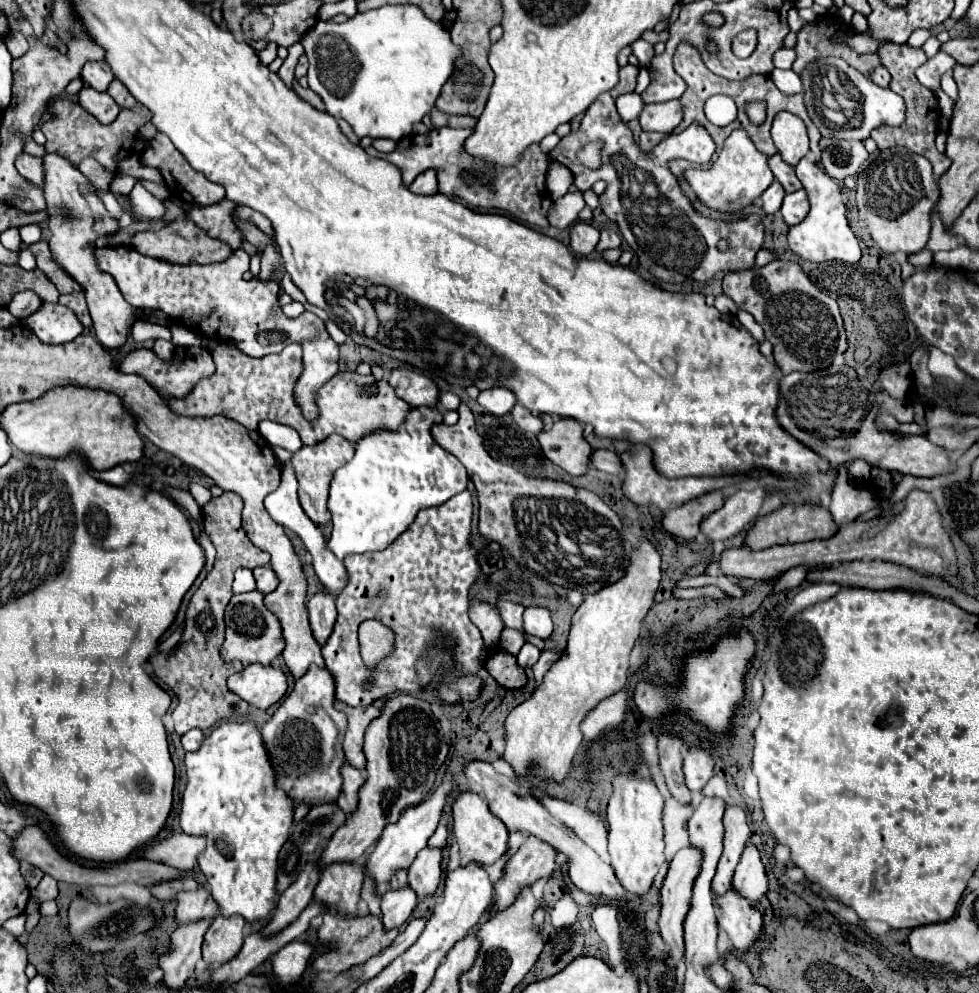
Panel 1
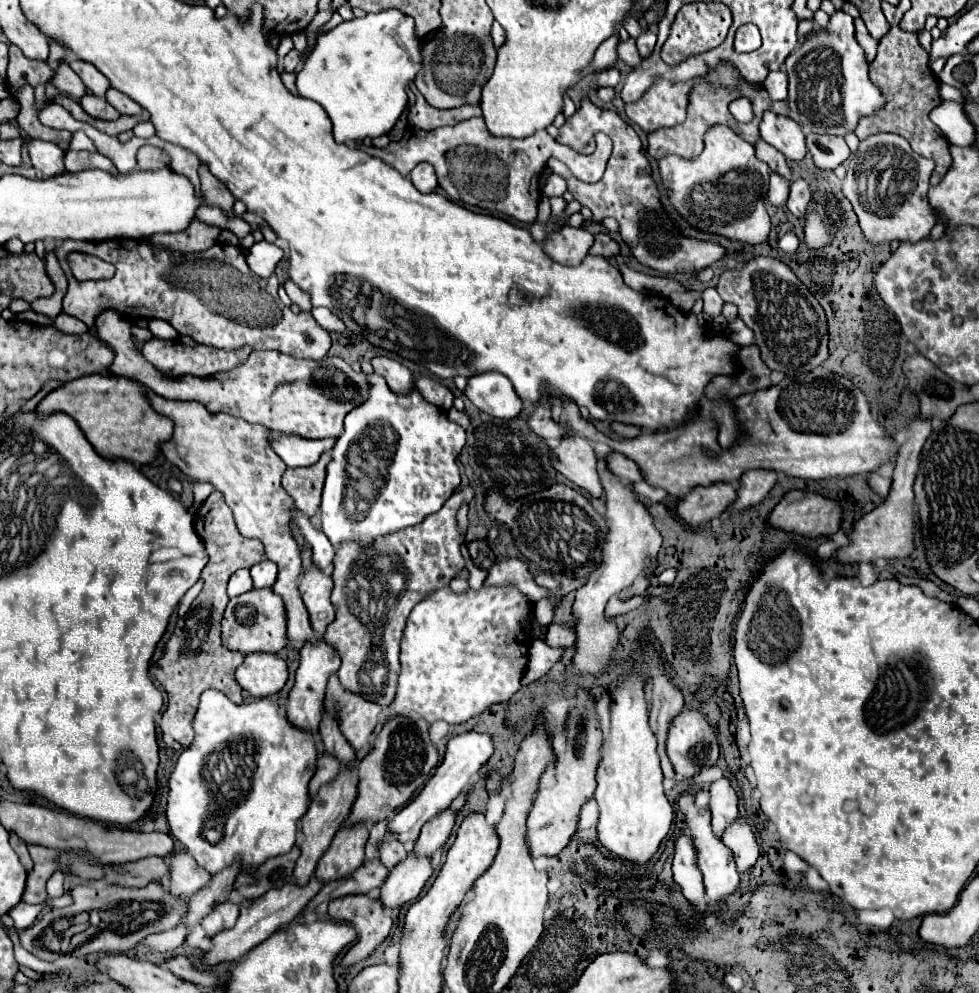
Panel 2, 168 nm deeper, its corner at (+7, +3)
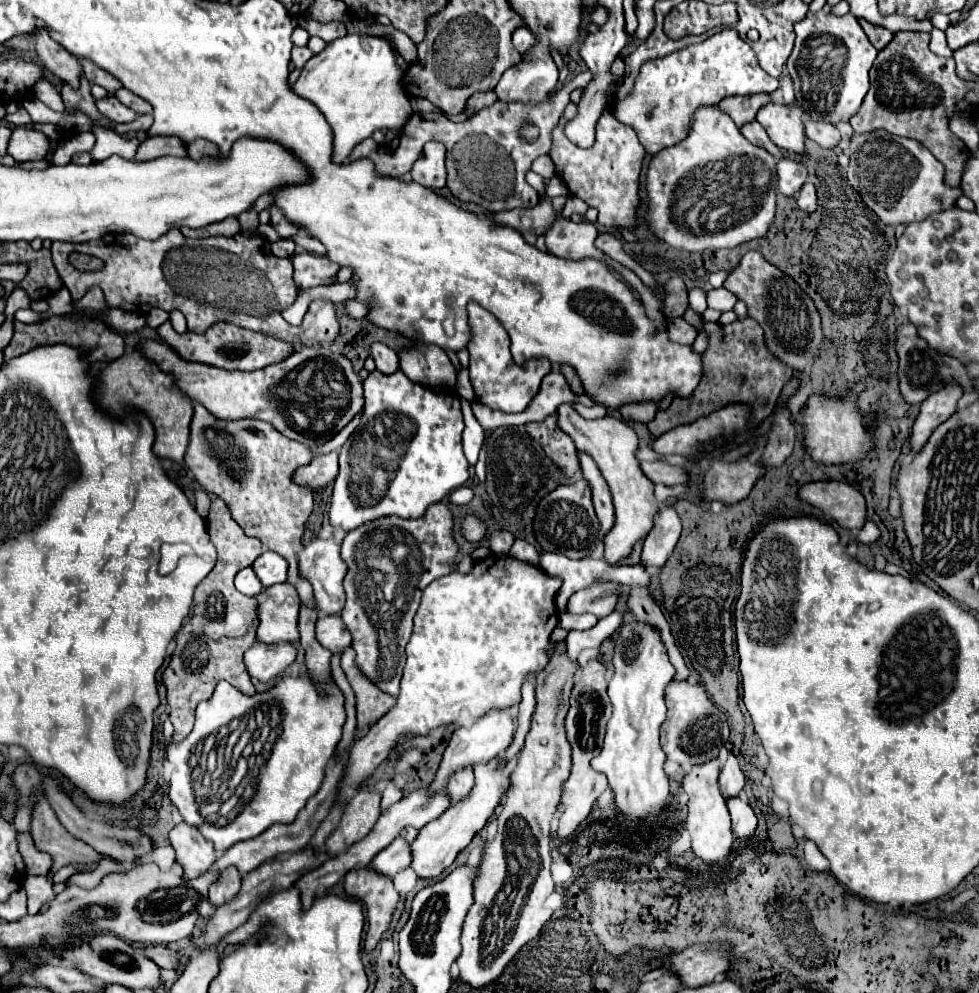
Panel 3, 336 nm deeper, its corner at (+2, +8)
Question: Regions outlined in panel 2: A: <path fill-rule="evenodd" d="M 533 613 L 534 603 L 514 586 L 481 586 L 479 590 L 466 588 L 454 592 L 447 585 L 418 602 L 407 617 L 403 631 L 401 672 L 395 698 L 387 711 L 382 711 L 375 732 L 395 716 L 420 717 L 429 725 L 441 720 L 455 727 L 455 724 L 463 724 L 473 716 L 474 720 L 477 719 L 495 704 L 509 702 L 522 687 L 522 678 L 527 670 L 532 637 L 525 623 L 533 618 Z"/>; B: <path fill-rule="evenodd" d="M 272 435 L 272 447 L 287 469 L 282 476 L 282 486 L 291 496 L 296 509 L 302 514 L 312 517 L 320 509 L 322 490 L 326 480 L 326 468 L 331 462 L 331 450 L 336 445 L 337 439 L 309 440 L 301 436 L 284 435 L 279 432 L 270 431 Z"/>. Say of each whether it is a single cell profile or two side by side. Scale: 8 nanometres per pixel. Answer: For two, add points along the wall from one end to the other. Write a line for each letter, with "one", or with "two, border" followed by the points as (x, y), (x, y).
A: one
B: two, border (329, 452), (325, 451), (311, 465), (288, 467)

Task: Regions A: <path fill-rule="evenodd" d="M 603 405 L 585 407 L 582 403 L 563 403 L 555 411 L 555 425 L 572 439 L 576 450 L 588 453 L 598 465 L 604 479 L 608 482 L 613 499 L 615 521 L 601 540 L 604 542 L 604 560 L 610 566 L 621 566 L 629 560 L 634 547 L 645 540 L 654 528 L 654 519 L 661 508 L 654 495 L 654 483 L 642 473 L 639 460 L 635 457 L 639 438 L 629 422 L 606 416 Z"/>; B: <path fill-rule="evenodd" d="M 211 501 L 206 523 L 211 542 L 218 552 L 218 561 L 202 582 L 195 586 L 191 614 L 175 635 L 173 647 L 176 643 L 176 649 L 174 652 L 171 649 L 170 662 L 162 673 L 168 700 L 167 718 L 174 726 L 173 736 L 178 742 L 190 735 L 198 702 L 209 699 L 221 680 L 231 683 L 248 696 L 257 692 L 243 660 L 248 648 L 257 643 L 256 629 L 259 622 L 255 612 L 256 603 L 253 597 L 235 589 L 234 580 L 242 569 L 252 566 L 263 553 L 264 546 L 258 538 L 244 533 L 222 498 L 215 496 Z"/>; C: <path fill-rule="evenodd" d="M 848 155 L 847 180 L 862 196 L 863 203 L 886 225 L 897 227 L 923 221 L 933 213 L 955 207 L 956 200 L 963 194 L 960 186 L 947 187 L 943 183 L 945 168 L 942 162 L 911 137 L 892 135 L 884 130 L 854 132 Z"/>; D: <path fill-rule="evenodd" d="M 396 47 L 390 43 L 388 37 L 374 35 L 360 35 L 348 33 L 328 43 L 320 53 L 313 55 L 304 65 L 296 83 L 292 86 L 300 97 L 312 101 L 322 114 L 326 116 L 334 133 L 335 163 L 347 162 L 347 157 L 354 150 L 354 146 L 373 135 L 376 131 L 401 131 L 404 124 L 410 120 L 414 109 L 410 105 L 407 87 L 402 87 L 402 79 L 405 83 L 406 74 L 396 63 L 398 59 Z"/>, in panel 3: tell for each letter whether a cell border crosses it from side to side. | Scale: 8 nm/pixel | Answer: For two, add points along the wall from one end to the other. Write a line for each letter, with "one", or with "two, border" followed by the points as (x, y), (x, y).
A: two, border (571, 403), (586, 419), (605, 416)
B: one
C: one
D: one

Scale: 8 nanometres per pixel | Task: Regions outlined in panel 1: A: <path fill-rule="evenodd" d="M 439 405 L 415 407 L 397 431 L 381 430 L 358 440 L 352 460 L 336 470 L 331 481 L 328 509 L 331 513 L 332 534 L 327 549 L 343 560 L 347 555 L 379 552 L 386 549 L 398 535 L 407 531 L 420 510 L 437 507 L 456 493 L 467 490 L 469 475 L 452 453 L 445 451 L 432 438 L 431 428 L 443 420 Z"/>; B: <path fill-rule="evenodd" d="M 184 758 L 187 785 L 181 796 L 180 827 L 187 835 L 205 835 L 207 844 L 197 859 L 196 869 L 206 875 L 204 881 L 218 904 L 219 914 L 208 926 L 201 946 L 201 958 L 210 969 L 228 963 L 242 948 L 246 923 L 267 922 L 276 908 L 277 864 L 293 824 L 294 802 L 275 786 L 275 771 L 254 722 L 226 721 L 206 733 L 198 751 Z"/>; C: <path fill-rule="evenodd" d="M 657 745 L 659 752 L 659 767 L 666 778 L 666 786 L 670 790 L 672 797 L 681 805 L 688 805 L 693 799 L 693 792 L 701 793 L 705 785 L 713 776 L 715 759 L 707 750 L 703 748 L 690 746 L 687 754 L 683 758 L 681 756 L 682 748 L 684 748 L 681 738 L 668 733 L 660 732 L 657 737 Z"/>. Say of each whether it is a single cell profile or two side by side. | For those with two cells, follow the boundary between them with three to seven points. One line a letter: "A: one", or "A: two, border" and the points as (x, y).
A: one
B: two, border (219, 914), (223, 916), (237, 914), (247, 921)
C: two, border (683, 758), (682, 772), (684, 781), (692, 792)

